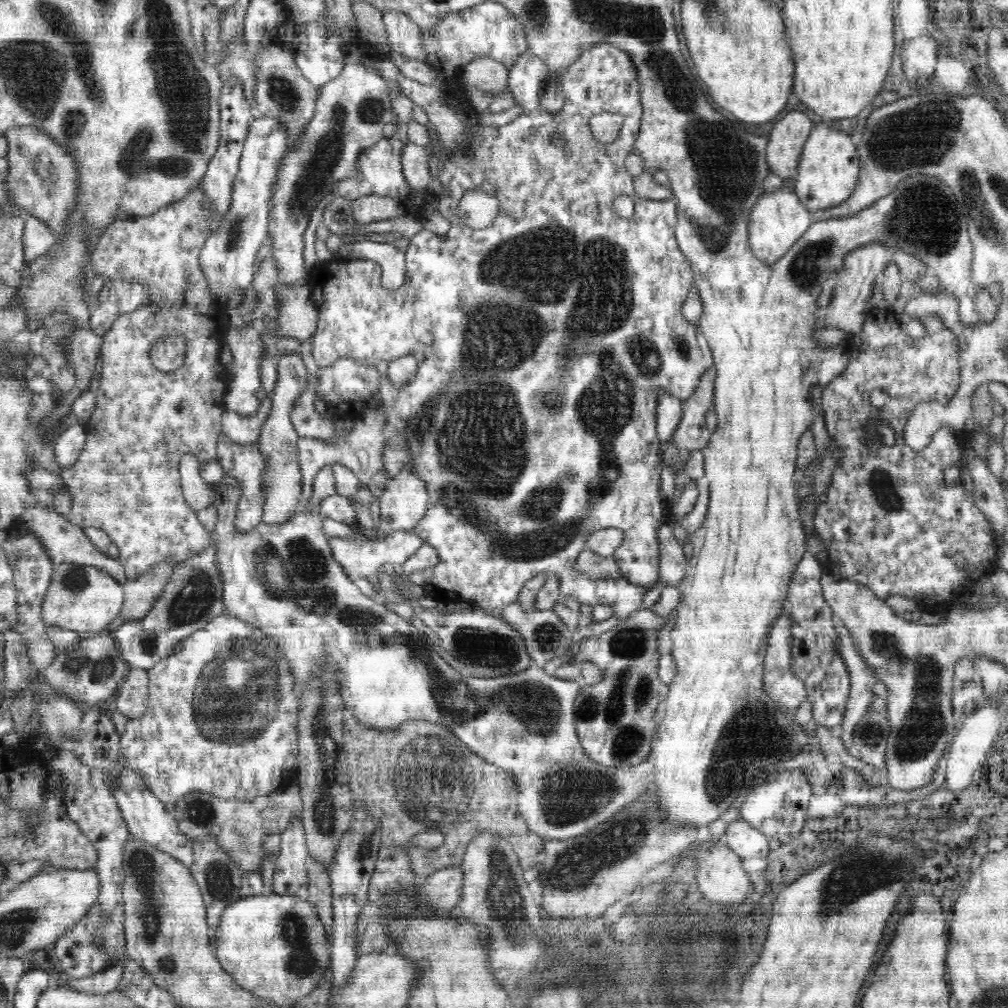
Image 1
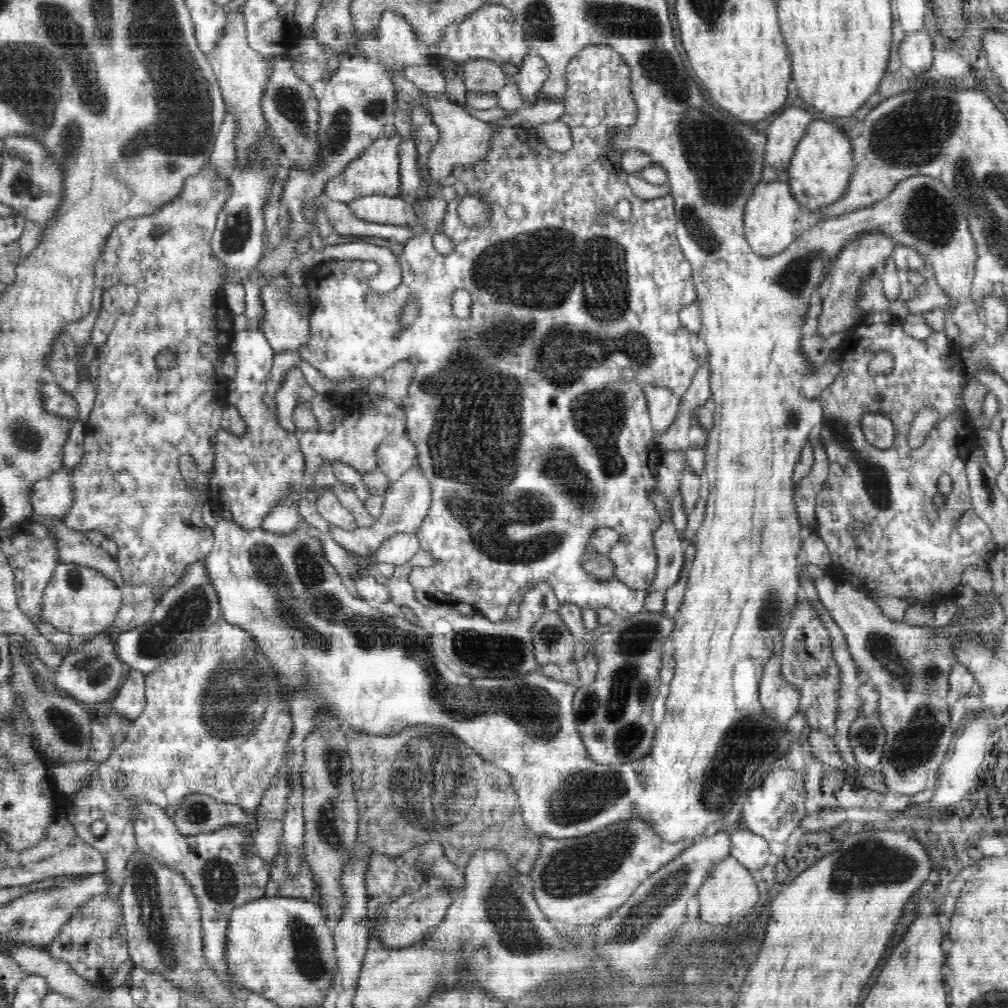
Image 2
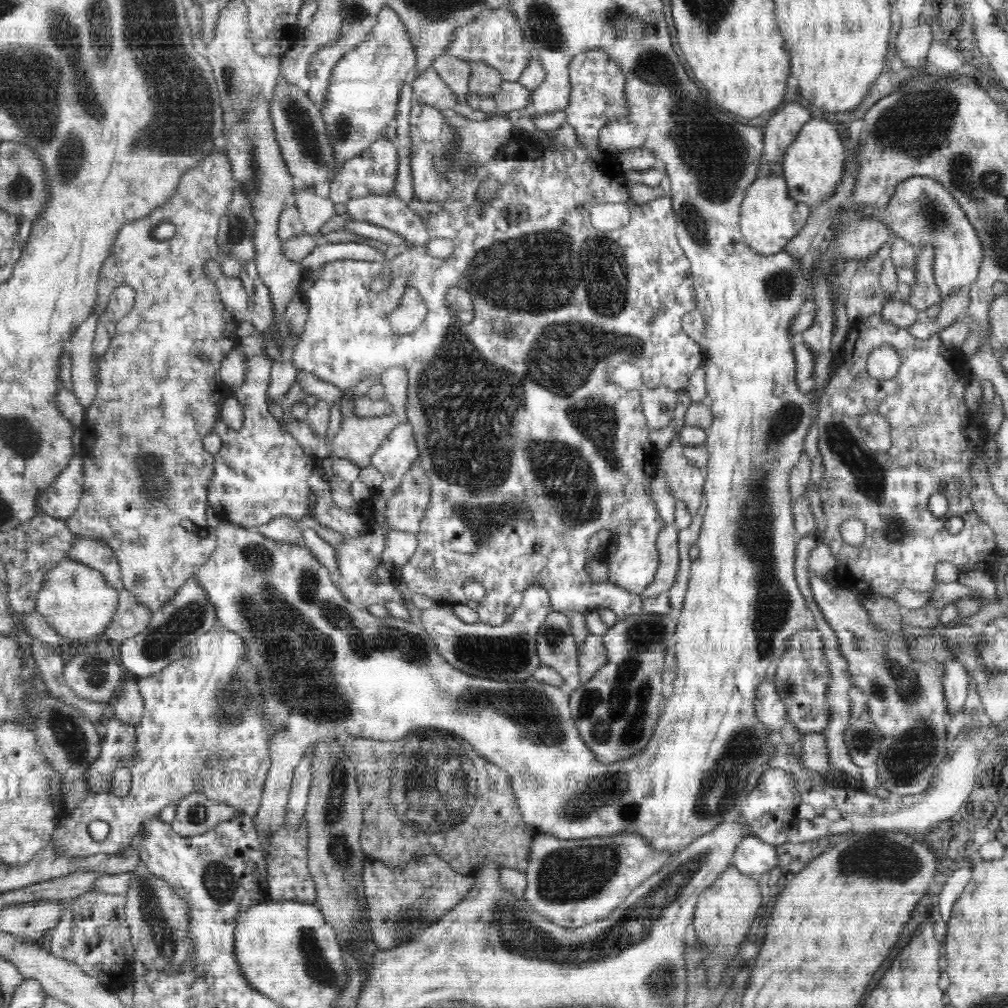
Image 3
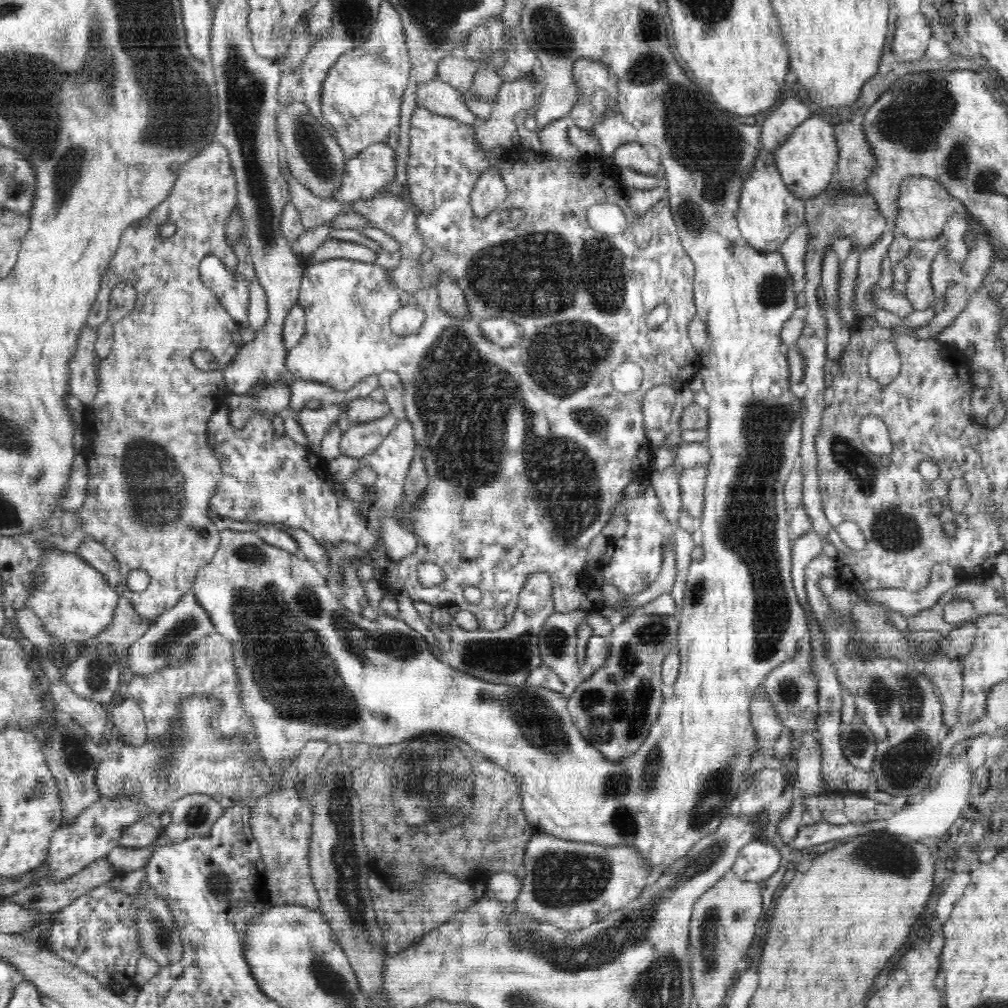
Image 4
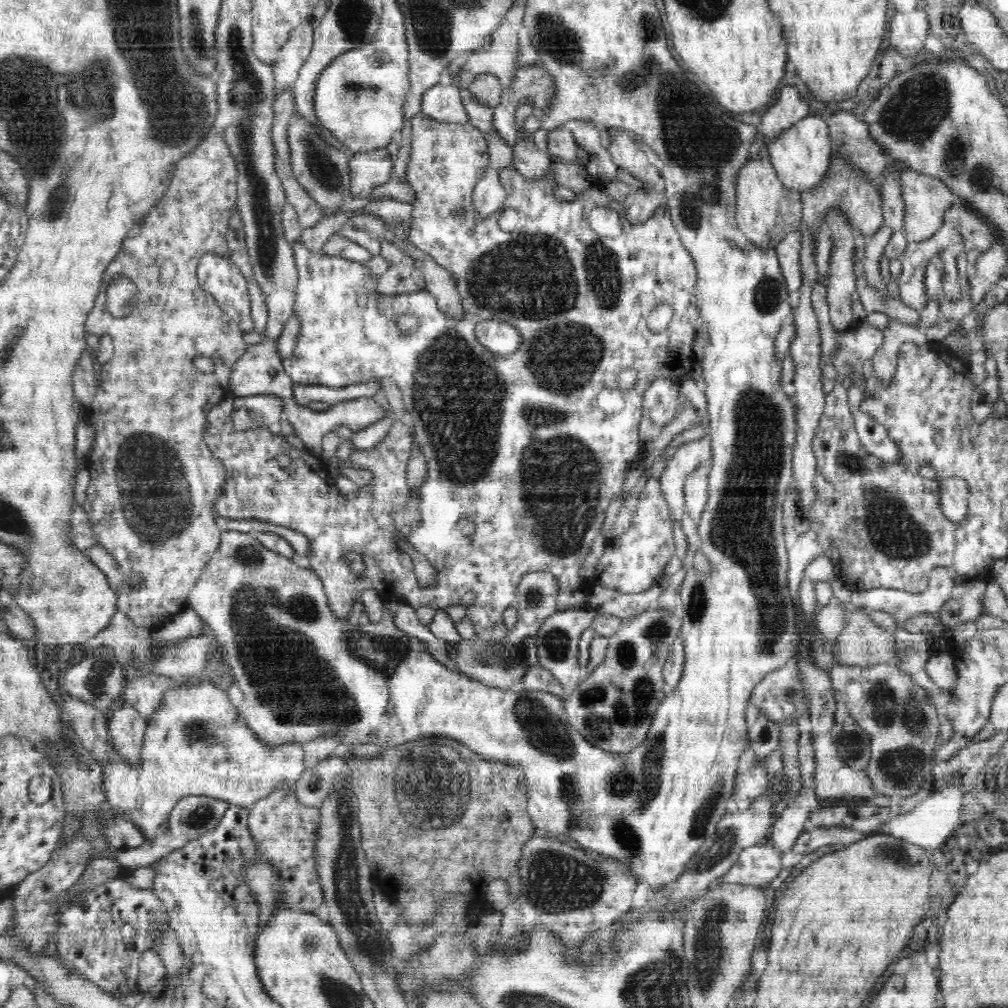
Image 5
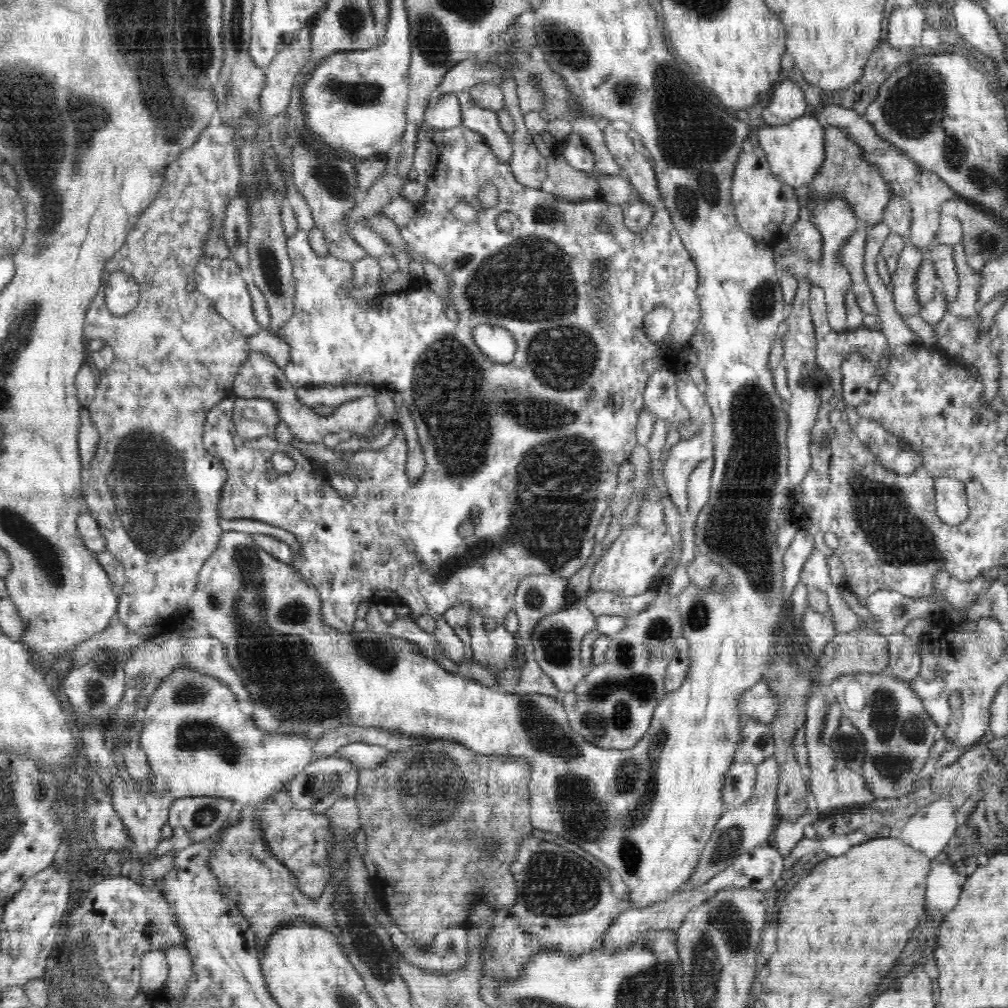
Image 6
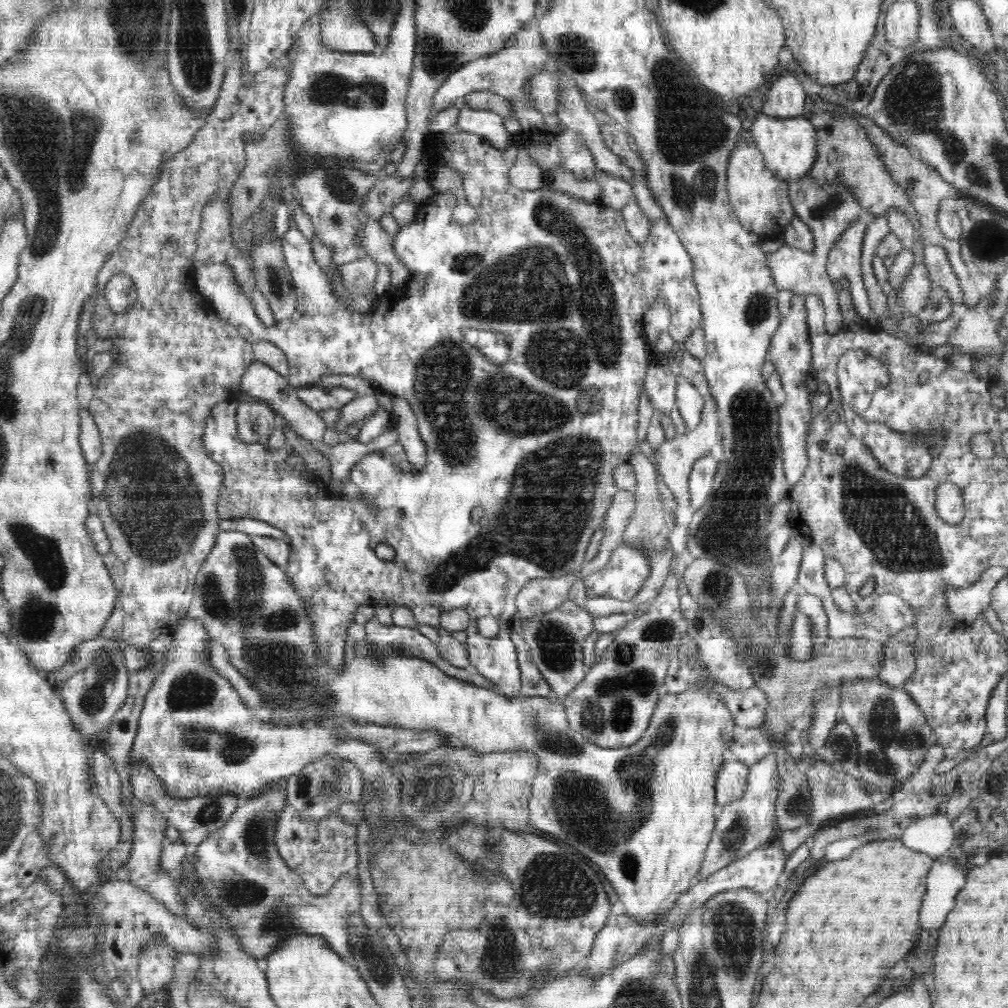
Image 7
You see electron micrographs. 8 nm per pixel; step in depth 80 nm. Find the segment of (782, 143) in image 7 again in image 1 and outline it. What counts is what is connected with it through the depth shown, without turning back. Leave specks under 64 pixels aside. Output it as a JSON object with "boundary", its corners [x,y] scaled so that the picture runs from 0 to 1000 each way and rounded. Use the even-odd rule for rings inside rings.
{"boundary":[[[810,123],[802,134],[791,161],[788,190],[804,210],[820,207],[837,200],[845,192],[851,172],[852,156],[844,135],[817,123]]]}

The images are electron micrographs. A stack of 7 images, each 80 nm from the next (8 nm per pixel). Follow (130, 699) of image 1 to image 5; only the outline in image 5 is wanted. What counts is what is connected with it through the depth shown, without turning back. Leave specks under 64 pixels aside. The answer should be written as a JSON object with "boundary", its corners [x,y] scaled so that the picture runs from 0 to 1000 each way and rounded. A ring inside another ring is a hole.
{"boundary":[[[126,696],[117,698],[108,708],[107,722],[112,742],[130,758],[139,758],[142,732],[147,715]]]}

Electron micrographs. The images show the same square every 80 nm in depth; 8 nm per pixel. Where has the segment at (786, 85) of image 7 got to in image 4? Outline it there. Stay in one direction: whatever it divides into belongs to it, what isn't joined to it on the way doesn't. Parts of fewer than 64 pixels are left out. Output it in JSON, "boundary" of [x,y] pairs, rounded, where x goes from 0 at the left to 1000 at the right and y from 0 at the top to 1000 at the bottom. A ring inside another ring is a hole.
{"boundary":[[[791,96],[776,99],[776,103],[756,121],[756,145],[767,152],[802,117],[805,117],[802,105]]]}

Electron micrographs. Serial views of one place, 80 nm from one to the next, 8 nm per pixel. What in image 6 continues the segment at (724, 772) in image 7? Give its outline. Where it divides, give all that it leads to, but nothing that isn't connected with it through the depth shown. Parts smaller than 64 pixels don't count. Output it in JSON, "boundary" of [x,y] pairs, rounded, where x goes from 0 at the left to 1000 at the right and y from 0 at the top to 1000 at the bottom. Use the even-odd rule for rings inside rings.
{"boundary":[[[728,755],[720,765],[715,793],[718,803],[737,799],[746,788],[749,779],[750,758]]]}

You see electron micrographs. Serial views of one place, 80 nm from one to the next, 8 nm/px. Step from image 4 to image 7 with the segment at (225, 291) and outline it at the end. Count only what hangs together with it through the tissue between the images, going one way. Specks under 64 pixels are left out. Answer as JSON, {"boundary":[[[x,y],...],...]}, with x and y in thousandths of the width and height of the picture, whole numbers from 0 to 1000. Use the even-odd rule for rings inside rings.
{"boundary":[[[448,129],[446,131],[446,143],[441,143],[441,141],[439,141],[439,136],[437,136],[437,133],[434,133],[433,131],[427,131],[423,136],[423,147],[422,151],[420,152],[420,155],[425,160],[427,175],[431,174],[432,171],[436,167],[438,167],[439,165],[450,166],[450,168],[454,169],[454,174],[458,174],[458,187],[460,188],[459,191],[460,195],[464,199],[464,202],[466,202],[466,204],[468,204],[468,206],[470,206],[470,208],[472,209],[472,216],[470,217],[470,220],[466,220],[466,222],[461,223],[452,222],[452,220],[448,218],[448,208],[450,208],[450,205],[452,204],[452,194],[446,192],[445,190],[428,189],[425,198],[421,201],[415,202],[411,218],[409,218],[409,220],[406,220],[405,222],[402,222],[401,224],[398,224],[394,229],[393,234],[391,234],[392,235],[391,250],[393,251],[393,254],[396,256],[396,259],[406,268],[407,274],[405,280],[401,283],[400,286],[395,287],[387,292],[388,305],[386,306],[386,309],[384,309],[381,312],[381,313],[370,313],[370,310],[367,309],[365,311],[355,311],[353,309],[348,310],[346,308],[343,309],[341,306],[338,305],[338,301],[333,299],[333,297],[331,297],[330,295],[331,288],[329,287],[328,280],[325,278],[325,274],[315,264],[315,261],[312,256],[311,246],[309,245],[309,242],[307,242],[306,239],[304,239],[304,235],[294,225],[288,227],[287,230],[284,233],[282,233],[282,236],[280,236],[280,249],[283,256],[283,263],[286,265],[286,268],[288,269],[289,279],[291,280],[295,292],[294,310],[292,310],[292,313],[290,315],[277,320],[273,319],[269,324],[264,323],[258,317],[258,315],[256,315],[256,313],[253,311],[253,306],[250,301],[250,297],[248,297],[248,295],[246,295],[244,292],[241,291],[241,288],[239,288],[240,282],[235,282],[235,278],[233,278],[233,276],[231,275],[231,270],[229,269],[229,266],[223,261],[202,262],[202,264],[198,264],[198,266],[193,266],[193,272],[194,272],[193,284],[195,289],[210,304],[214,312],[218,315],[222,316],[224,319],[228,320],[230,323],[233,323],[236,326],[238,333],[246,341],[250,342],[254,341],[254,339],[267,339],[268,341],[271,341],[273,344],[276,344],[277,347],[279,347],[281,351],[284,352],[285,360],[287,361],[286,377],[290,383],[302,384],[315,381],[315,377],[317,377],[319,372],[324,372],[327,370],[346,371],[357,375],[362,375],[364,378],[367,379],[367,381],[371,383],[371,385],[374,386],[374,388],[387,390],[388,393],[400,392],[401,395],[405,397],[409,407],[412,410],[416,431],[419,435],[419,438],[421,438],[424,443],[424,460],[421,461],[421,464],[419,464],[419,466],[416,466],[416,468],[412,470],[410,470],[407,467],[401,468],[398,465],[398,459],[401,458],[401,456],[403,456],[404,452],[402,450],[401,444],[398,442],[397,438],[395,438],[394,440],[382,444],[382,446],[379,446],[375,449],[365,450],[362,454],[359,454],[348,465],[349,469],[347,476],[348,478],[351,478],[351,480],[353,480],[355,484],[357,484],[357,487],[359,487],[359,489],[361,489],[361,494],[359,494],[359,496],[351,496],[343,492],[335,494],[335,492],[330,492],[330,490],[328,490],[328,484],[327,482],[325,482],[325,478],[319,478],[319,475],[315,475],[310,470],[305,470],[305,467],[300,467],[300,465],[298,465],[298,462],[292,463],[290,461],[285,461],[284,454],[285,452],[288,452],[288,450],[290,450],[291,447],[288,446],[287,448],[285,442],[279,443],[277,446],[266,446],[266,442],[264,442],[264,440],[260,441],[259,439],[244,439],[239,438],[239,435],[237,434],[235,428],[235,421],[232,418],[232,415],[235,411],[235,397],[232,396],[230,398],[224,397],[222,399],[218,399],[214,403],[212,403],[212,405],[209,407],[203,423],[204,429],[202,429],[201,431],[201,442],[204,446],[204,451],[206,451],[208,455],[212,456],[212,458],[216,459],[216,461],[220,462],[220,467],[222,467],[222,478],[221,481],[219,482],[219,487],[215,494],[215,504],[217,514],[219,516],[236,515],[236,514],[258,515],[262,518],[268,519],[270,522],[277,524],[280,528],[283,528],[285,530],[286,532],[285,537],[287,539],[288,548],[286,555],[286,563],[283,565],[283,568],[284,572],[286,572],[286,578],[288,578],[288,582],[290,582],[296,588],[297,593],[301,593],[301,595],[305,597],[305,610],[306,613],[308,614],[309,620],[311,621],[312,631],[313,632],[313,646],[314,647],[314,655],[316,655],[317,657],[322,657],[324,661],[328,661],[328,663],[332,663],[332,665],[337,665],[337,663],[339,663],[339,661],[341,660],[341,655],[344,651],[343,650],[344,627],[345,624],[347,623],[347,620],[352,617],[351,613],[353,613],[353,607],[355,607],[355,603],[357,603],[357,601],[368,601],[371,599],[373,595],[381,596],[384,594],[390,597],[393,601],[403,600],[411,608],[411,611],[413,612],[413,615],[416,618],[424,619],[425,621],[431,621],[431,622],[436,621],[436,613],[438,607],[444,607],[445,605],[448,605],[450,603],[459,603],[465,609],[465,613],[468,613],[468,615],[465,615],[466,621],[464,621],[463,637],[461,640],[467,664],[471,664],[478,671],[481,671],[484,675],[488,676],[489,679],[491,679],[491,681],[493,681],[494,683],[496,683],[496,685],[498,685],[498,689],[502,689],[506,692],[509,692],[515,690],[517,685],[517,669],[515,666],[515,659],[513,658],[512,642],[511,639],[509,638],[509,635],[506,633],[506,630],[508,629],[507,618],[513,612],[513,601],[511,600],[512,591],[514,591],[514,587],[516,587],[516,585],[518,585],[520,581],[523,581],[527,576],[534,574],[557,573],[576,565],[577,561],[581,559],[580,550],[582,544],[584,543],[586,534],[588,533],[589,528],[591,528],[591,526],[593,526],[593,524],[595,524],[595,522],[599,519],[601,510],[603,509],[604,503],[606,502],[607,493],[609,492],[609,490],[611,490],[613,486],[609,474],[610,467],[614,464],[614,461],[617,460],[623,461],[626,451],[628,450],[630,444],[632,444],[635,440],[632,432],[632,425],[634,419],[633,396],[635,388],[639,386],[638,379],[641,368],[643,367],[643,364],[645,362],[648,362],[651,359],[651,357],[655,355],[661,355],[663,357],[664,355],[663,350],[658,350],[656,353],[654,353],[652,351],[644,351],[644,349],[642,349],[644,339],[642,338],[640,328],[638,327],[638,313],[645,306],[646,302],[648,301],[648,298],[653,293],[657,293],[657,295],[659,295],[659,299],[663,301],[663,305],[665,305],[665,310],[667,311],[666,320],[664,321],[663,325],[663,331],[665,332],[665,336],[667,339],[678,340],[692,324],[695,323],[694,320],[696,315],[695,302],[692,287],[688,282],[688,262],[685,253],[683,252],[681,246],[677,243],[674,234],[671,232],[671,230],[669,230],[669,227],[666,225],[666,222],[664,221],[662,216],[657,216],[655,220],[651,220],[651,222],[646,222],[643,239],[637,245],[635,245],[635,243],[631,243],[631,239],[629,239],[629,237],[627,237],[627,235],[624,233],[623,228],[621,227],[621,223],[619,223],[619,217],[615,208],[611,208],[609,206],[605,206],[604,204],[600,204],[596,200],[584,201],[581,200],[580,198],[575,198],[575,196],[571,195],[566,196],[565,194],[561,193],[560,191],[556,191],[556,189],[550,189],[550,188],[548,187],[544,188],[544,186],[542,185],[532,188],[516,188],[515,187],[508,185],[508,183],[506,183],[505,178],[505,169],[508,167],[508,165],[510,165],[510,161],[512,161],[512,155],[513,155],[512,139],[509,140],[508,146],[502,148],[501,150],[498,150],[494,149],[493,147],[490,147],[480,136],[474,135],[473,133],[468,133],[466,131],[458,131],[457,129]],[[458,325],[474,325],[474,327],[476,327],[476,329],[474,329],[473,341],[471,344],[466,342],[466,340],[464,340],[459,336],[459,334],[456,331],[456,327],[458,327]],[[375,540],[385,540],[385,542],[389,542],[392,548],[391,554],[389,554],[389,556],[382,556],[376,554],[373,551],[373,542],[375,542]],[[478,611],[489,611],[495,617],[495,628],[490,633],[482,633],[475,628],[472,617],[474,617],[474,614],[478,613]]]}

